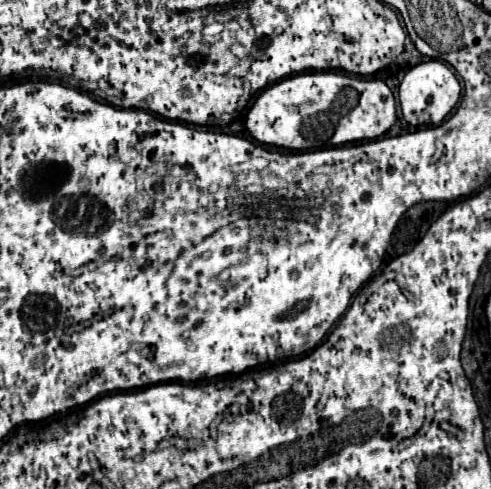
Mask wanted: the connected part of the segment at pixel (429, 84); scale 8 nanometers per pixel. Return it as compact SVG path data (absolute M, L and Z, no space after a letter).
M430 60L422 62L414 68L408 70L408 74L404 76L404 80L400 82L400 108L402 108L402 116L410 126L436 126L439 125L450 110L456 106L456 102L460 100L460 82L454 76L454 72L450 70L450 66L441 60Z

